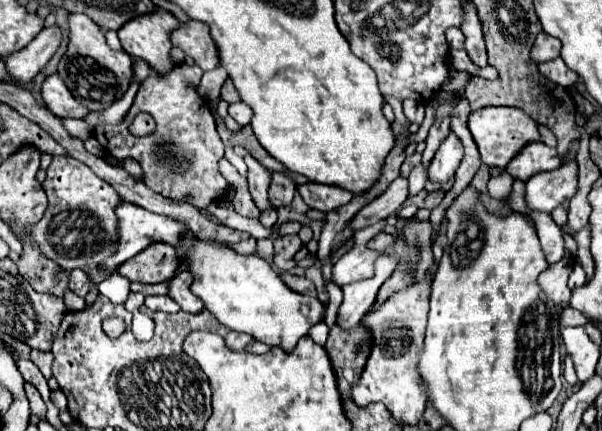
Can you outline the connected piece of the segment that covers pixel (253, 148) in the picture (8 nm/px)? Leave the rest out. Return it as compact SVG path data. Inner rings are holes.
M216 117L216 127L218 127L218 135L220 135L220 139L224 141L224 145L230 145L230 147L242 145L242 147L244 147L254 159L258 159L266 169L272 169L272 171L286 171L286 167L284 167L280 161L276 161L274 157L270 157L270 155L266 153L266 149L258 143L258 139L254 137L250 125L242 127L240 133L232 133L232 131L228 131L228 129L224 127L224 121Z

